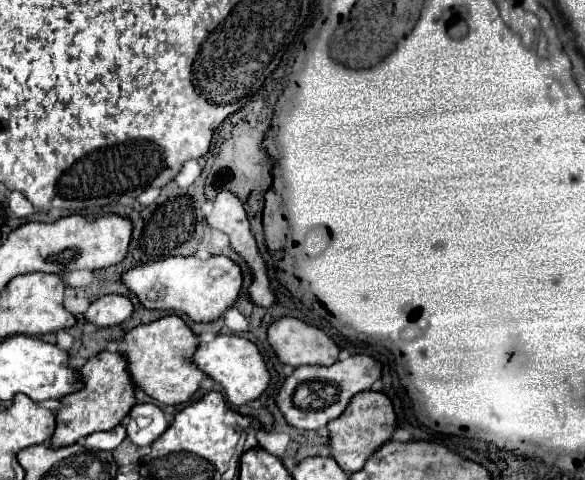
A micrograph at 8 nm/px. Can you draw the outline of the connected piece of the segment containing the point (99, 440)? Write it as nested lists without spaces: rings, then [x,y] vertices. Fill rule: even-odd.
[[[119,424],[119,426],[111,428],[111,430],[107,430],[107,432],[89,434],[85,438],[85,444],[91,446],[93,450],[107,450],[107,452],[111,452],[125,440],[125,436],[127,436],[127,430],[125,430],[123,424]]]

